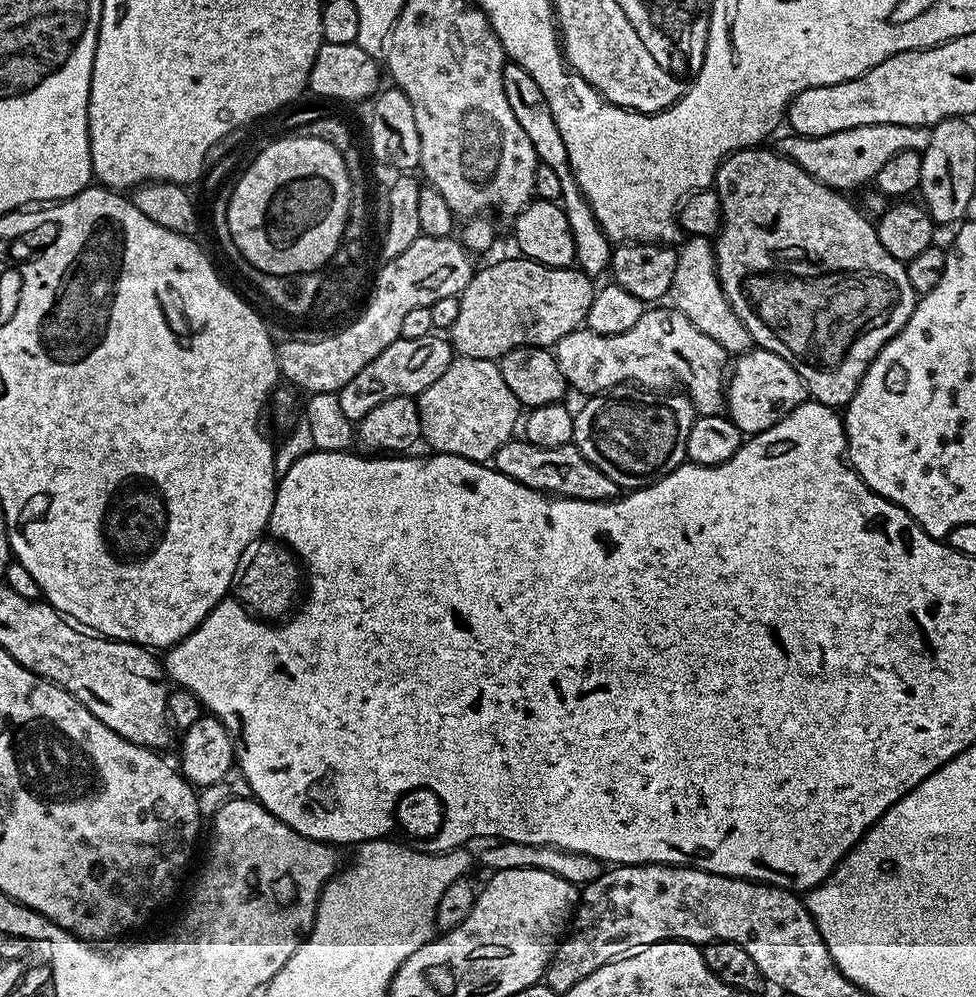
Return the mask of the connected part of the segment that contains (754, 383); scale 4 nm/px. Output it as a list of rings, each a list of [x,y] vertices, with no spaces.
[[[757,347],[735,357],[726,380],[726,415],[741,434],[770,430],[808,399],[807,384],[786,358]]]

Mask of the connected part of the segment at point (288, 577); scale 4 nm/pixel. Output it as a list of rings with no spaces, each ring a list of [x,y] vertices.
[[[261,538],[246,546],[246,550],[240,555],[232,582],[235,599],[249,612],[265,621],[276,622],[287,617],[301,599],[302,565],[292,549],[281,544],[279,540]]]

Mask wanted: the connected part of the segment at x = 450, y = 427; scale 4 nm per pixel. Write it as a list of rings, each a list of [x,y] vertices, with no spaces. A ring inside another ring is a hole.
[[[453,359],[452,364],[447,368],[446,372],[442,374],[442,377],[438,378],[437,382],[434,382],[433,385],[428,386],[426,390],[420,392],[420,395],[418,395],[416,398],[416,405],[418,406],[419,410],[421,439],[432,447],[429,449],[432,449],[439,455],[464,457],[467,460],[474,461],[476,463],[487,463],[495,457],[497,450],[513,437],[513,434],[515,433],[513,430],[515,426],[517,429],[522,416],[522,406],[514,397],[514,394],[511,393],[509,386],[506,385],[506,382],[503,381],[499,365],[495,361],[488,359]]]

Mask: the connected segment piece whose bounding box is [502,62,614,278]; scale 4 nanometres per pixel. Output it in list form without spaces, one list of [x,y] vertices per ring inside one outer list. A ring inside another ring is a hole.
[[[508,62],[502,70],[502,90],[506,90],[506,102],[510,102],[510,110],[514,110],[514,118],[518,118],[518,126],[522,126],[526,138],[530,138],[530,146],[534,146],[534,154],[541,165],[544,164],[556,175],[560,183],[559,203],[566,214],[566,222],[570,222],[570,234],[574,238],[576,258],[575,267],[586,275],[599,278],[609,271],[612,263],[613,241],[600,229],[586,198],[581,194],[578,182],[572,173],[570,158],[566,154],[566,142],[562,142],[562,134],[558,134],[558,122],[554,122],[554,114],[550,114],[550,102],[546,102],[546,94],[542,94],[538,82],[522,66]]]

